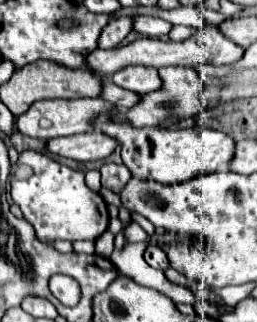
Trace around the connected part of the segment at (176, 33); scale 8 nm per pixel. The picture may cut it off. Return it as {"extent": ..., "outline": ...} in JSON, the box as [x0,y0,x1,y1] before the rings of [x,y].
{"extent":[169,25,195,41],"outline":[[[174,25],[169,33],[169,39],[171,41],[182,41],[189,38],[195,31],[192,27],[183,25]]]}

